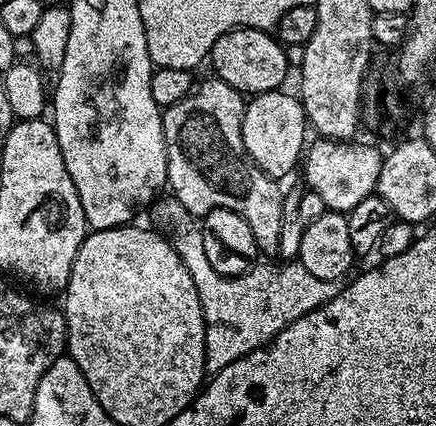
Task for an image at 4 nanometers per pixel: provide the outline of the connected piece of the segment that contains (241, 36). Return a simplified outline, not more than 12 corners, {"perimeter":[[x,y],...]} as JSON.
{"perimeter":[[266,30],[218,36],[211,73],[241,96],[279,90],[283,42]]}

